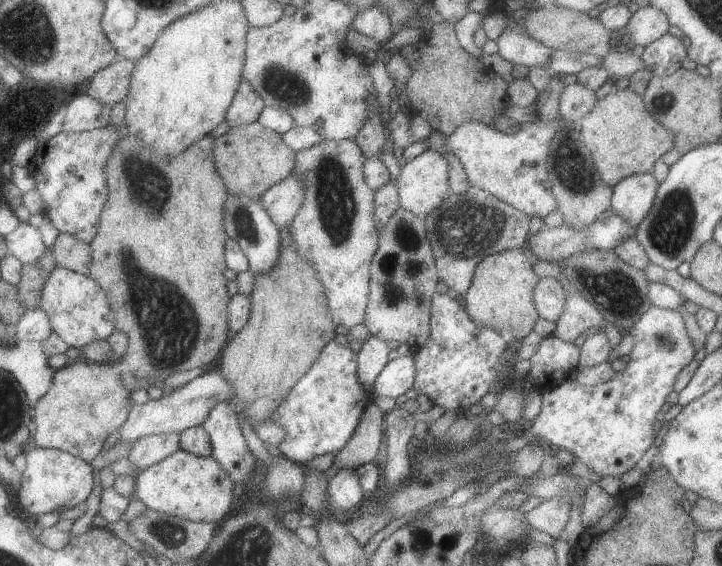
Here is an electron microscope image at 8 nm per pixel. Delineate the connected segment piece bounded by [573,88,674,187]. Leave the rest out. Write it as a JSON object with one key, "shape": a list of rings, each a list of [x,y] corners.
{"shape":[[[614,88],[573,124],[603,185],[610,187],[626,176],[652,173],[655,160],[674,146],[673,134],[647,112],[642,97],[629,88]]]}

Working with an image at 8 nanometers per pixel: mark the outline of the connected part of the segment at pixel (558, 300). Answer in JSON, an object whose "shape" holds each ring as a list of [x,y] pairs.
{"shape":[[[553,277],[539,278],[539,284],[534,290],[535,302],[539,316],[549,322],[556,322],[565,306],[567,287]]]}

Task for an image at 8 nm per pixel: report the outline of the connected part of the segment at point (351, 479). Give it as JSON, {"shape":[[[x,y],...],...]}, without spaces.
{"shape":[[[357,468],[337,470],[329,483],[329,506],[333,511],[343,513],[363,501],[363,488],[359,484]]]}

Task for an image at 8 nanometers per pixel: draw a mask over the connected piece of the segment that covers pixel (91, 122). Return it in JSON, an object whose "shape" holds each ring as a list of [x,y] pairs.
{"shape":[[[91,94],[74,97],[67,105],[65,128],[67,132],[85,132],[103,129],[111,120],[111,106],[99,102]]]}

